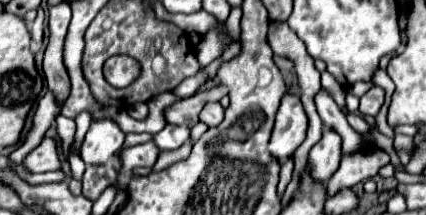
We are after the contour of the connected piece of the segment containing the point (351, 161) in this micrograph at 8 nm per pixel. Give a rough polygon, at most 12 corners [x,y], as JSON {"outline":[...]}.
{"outline":[[381,150],[343,156],[327,180],[327,198],[339,188],[377,176],[389,164]]}

